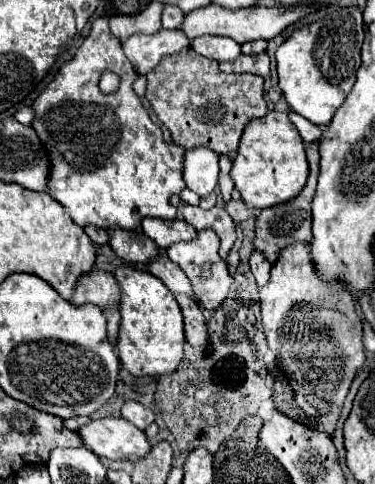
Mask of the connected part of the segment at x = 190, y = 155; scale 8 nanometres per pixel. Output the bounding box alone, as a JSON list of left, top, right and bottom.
[185,148,219,196]

